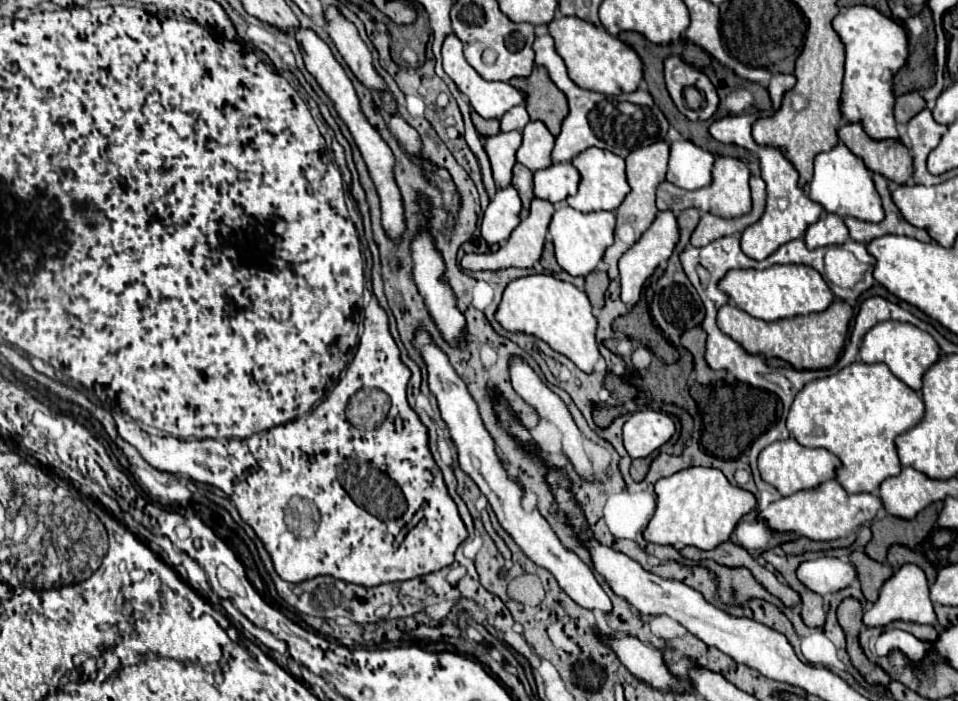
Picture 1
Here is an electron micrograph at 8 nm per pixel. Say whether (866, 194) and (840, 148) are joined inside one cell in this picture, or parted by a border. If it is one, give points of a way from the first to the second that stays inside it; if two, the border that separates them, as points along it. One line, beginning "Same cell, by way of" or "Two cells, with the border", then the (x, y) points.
Same cell, by way of (845, 175)

